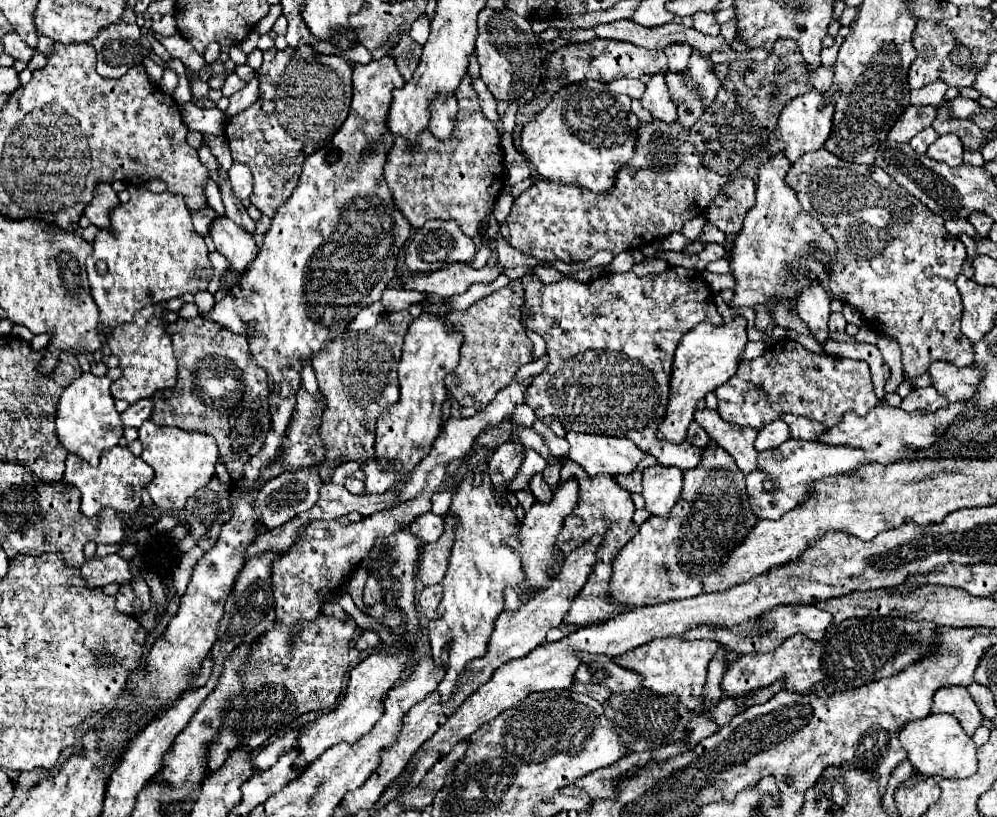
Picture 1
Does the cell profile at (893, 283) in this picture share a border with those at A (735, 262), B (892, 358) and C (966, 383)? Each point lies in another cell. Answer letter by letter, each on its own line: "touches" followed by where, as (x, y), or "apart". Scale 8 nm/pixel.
A: touches (810, 213)
B: touches (899, 349)
C: touches (949, 363)

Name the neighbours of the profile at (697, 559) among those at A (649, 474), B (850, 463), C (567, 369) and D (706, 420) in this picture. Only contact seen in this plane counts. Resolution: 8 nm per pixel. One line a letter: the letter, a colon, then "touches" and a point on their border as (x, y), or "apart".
A: touches (676, 499)
B: touches (748, 499)
C: touches (697, 464)
D: touches (732, 458)

